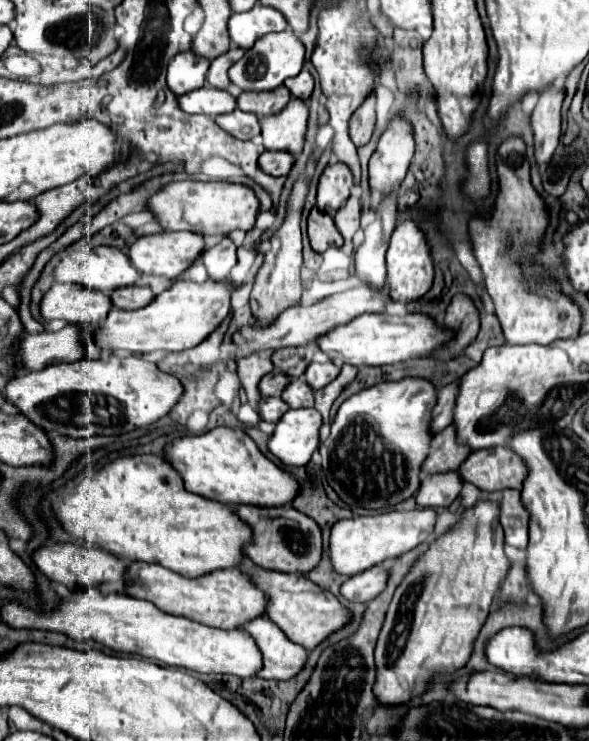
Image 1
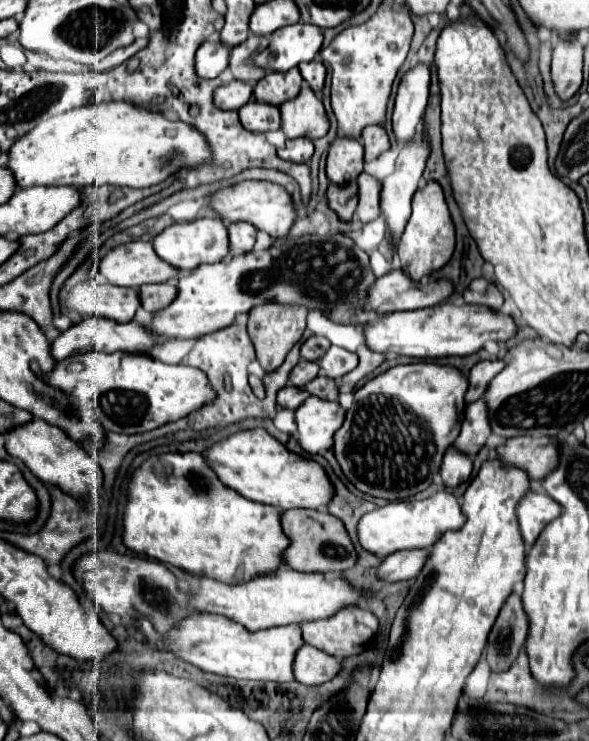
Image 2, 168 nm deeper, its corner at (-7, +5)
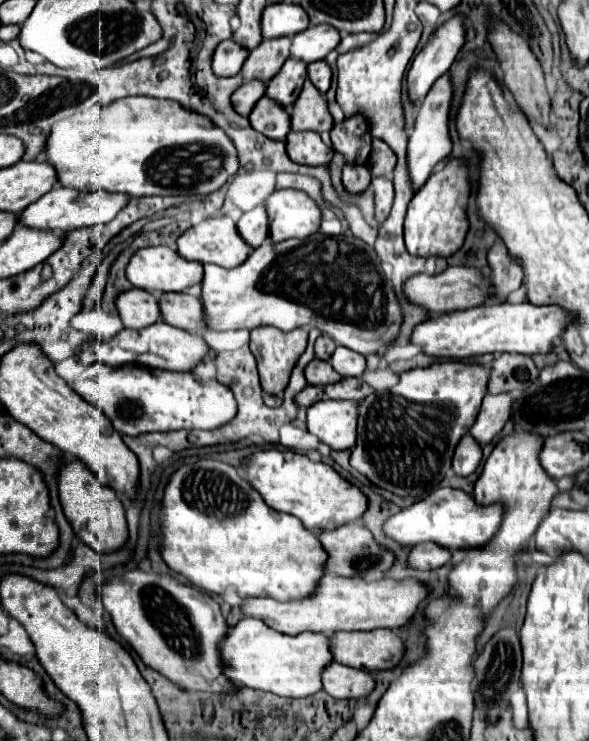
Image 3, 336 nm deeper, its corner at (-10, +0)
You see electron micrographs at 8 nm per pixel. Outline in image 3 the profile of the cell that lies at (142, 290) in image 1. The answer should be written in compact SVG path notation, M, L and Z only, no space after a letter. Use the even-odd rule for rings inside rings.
M164 292L160 296L160 318L170 326L188 332L204 330L204 326L200 326L200 298L190 294Z

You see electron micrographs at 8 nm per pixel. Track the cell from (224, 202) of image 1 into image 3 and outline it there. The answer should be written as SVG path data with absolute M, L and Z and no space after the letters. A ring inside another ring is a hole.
M276 190L266 198L272 242L308 238L318 232L320 208L302 190Z

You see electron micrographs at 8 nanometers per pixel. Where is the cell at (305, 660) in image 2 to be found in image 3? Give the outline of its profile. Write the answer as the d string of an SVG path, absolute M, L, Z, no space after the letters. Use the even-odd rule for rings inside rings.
M330 662L322 670L322 686L332 698L362 698L374 688L374 678L356 668Z

